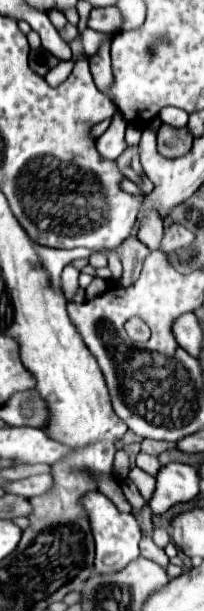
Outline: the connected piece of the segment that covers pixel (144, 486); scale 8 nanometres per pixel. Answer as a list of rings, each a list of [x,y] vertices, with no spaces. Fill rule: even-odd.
[[[132,468],[132,470],[130,470],[130,480],[138,486],[140,494],[144,496],[144,500],[150,500],[150,498],[152,498],[152,494],[154,494],[154,490],[156,490],[156,480],[154,480],[150,474],[146,474],[146,472],[140,470],[140,468]]]

